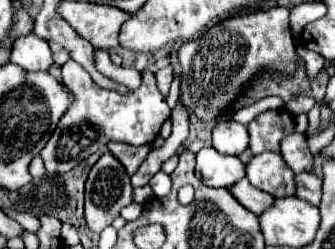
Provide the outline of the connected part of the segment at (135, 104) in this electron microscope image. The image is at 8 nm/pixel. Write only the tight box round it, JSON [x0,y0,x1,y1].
[40,60,170,174]

